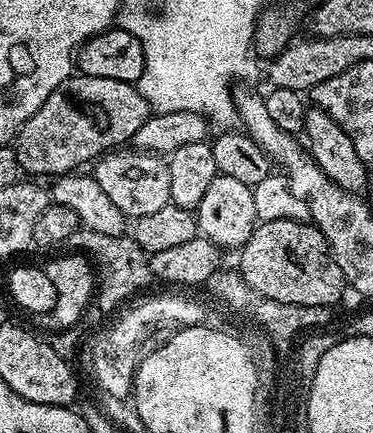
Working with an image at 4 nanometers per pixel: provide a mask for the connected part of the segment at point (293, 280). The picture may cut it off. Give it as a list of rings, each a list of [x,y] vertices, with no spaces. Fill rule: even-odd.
[[[273,219],[259,221],[253,235],[249,235],[249,251],[263,261],[277,261],[281,275],[281,289],[262,289],[271,297],[278,297],[281,302],[289,301],[330,303],[344,300],[345,282],[341,267],[333,259],[325,235],[314,223]],[[285,283],[285,285],[283,285]]]

